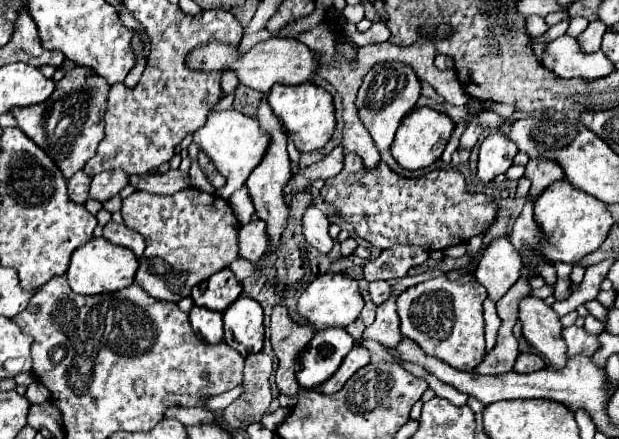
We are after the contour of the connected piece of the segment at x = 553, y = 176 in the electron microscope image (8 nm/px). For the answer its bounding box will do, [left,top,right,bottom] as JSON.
[524,160,564,198]

